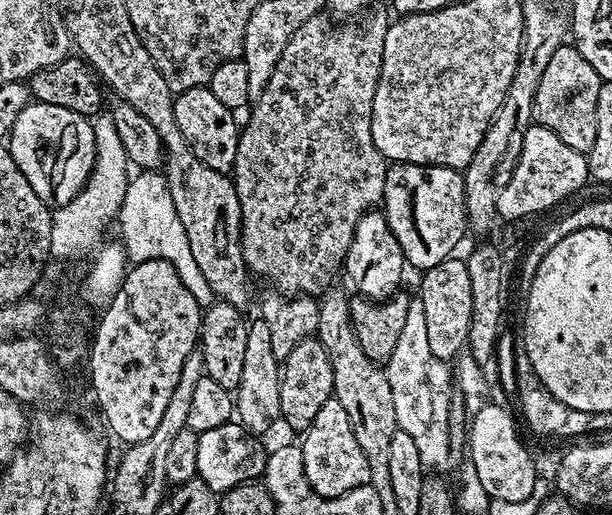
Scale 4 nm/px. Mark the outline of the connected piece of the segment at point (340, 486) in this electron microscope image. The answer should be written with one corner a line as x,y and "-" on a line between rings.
335,396
329,397
323,408
315,414
315,423
305,430
299,444
303,451
303,471
307,475
307,483
321,497
338,497
355,487
369,484
371,467
367,467
367,458
355,443
355,431
351,431
351,419
347,419
347,411
343,403

